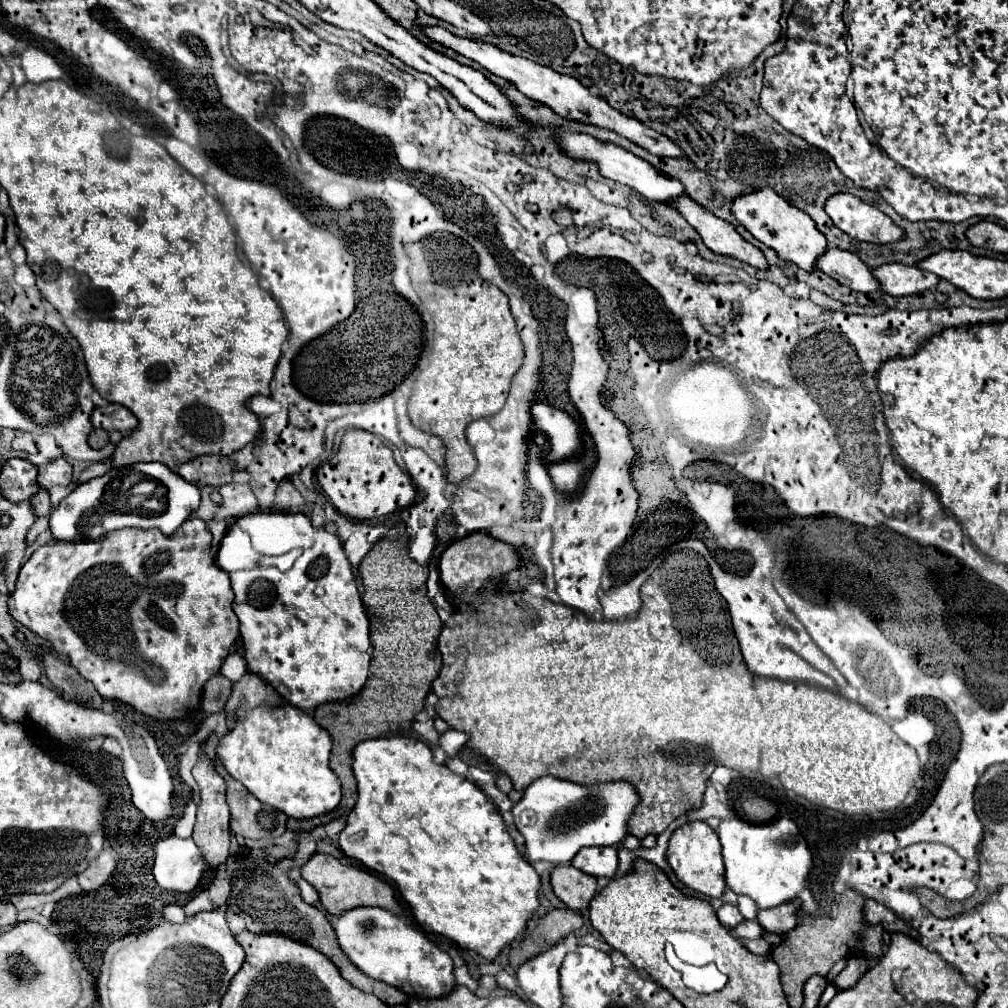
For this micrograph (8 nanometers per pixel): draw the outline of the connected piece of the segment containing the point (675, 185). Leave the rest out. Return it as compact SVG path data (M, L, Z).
M565 132L561 136L561 148L571 158L581 158L581 160L595 162L605 178L611 178L615 182L621 182L621 184L633 188L635 192L639 192L647 200L653 200L653 202L671 202L671 200L677 200L679 196L685 196L685 186L679 180L675 180L671 176L665 176L653 164L649 164L647 160L643 160L643 158L639 158L639 156L623 150L621 146L599 142L599 140L591 138L591 136L587 136L587 134L569 134L569 132Z

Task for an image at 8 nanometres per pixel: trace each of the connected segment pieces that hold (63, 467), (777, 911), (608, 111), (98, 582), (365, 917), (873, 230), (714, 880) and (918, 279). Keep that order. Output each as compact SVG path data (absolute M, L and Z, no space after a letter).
M59 456L59 458L55 458L53 462L39 466L37 482L39 482L39 486L45 488L45 490L49 490L49 488L55 486L55 484L67 486L67 484L71 482L71 472L73 472L71 464L69 464L63 456Z
M791 900L778 907L767 910L759 910L757 914L758 923L768 932L791 932L797 926L797 914L801 908L801 900Z
M425 28L425 34L447 46L447 48L453 48L455 52L479 62L483 68L487 68L489 72L513 82L527 98L531 100L539 100L541 104L547 104L555 114L559 114L561 118L567 118L567 120L575 120L575 122L583 122L583 124L591 124L591 126L597 126L597 128L607 128L607 130L613 130L617 132L619 136L635 142L637 146L645 148L647 152L655 154L655 156L663 156L663 158L687 158L687 154L675 144L671 142L667 136L643 126L639 120L631 118L631 116L625 116L621 112L617 112L615 108L611 108L607 104L607 100L599 98L599 96L593 96L579 80L571 78L571 76L563 76L547 66L541 66L541 64L535 64L527 58L521 58L521 56L513 56L509 52L503 52L499 50L497 46L493 44L487 44L487 42L481 42L481 40L467 40L467 38L459 38L459 36L453 36L449 30L445 28Z
M189 518L171 536L165 536L157 528L151 528L151 530L123 528L123 530L107 532L99 540L77 540L77 542L53 540L51 544L37 548L19 570L17 588L9 596L9 614L19 624L23 624L31 632L47 640L59 656L67 656L69 664L85 680L93 682L93 686L101 692L105 700L119 700L157 720L171 720L171 718L187 718L199 708L205 682L213 678L215 674L219 674L223 660L233 652L235 640L239 636L239 620L233 612L233 600L235 600L235 592L229 584L227 572L215 566L215 560L211 554L211 532L207 530L207 524L199 518Z
M357 906L337 916L333 930L341 950L369 978L403 990L409 998L441 998L453 992L453 960L421 930L377 906Z
M853 194L831 196L825 204L825 210L837 228L859 242L887 244L905 238L905 230L897 226L885 212Z
M687 822L685 826L677 828L669 840L667 860L677 874L679 882L689 886L695 892L705 894L707 898L721 898L727 890L725 876L723 876L723 860L721 860L721 844L717 832L705 822Z
M885 264L875 268L873 272L875 272L875 278L879 278L883 292L891 296L921 294L927 290L933 290L939 282L939 276L925 272L917 266L905 266L905 264Z

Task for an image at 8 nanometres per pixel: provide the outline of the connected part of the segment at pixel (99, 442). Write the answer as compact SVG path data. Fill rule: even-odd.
M93 430L89 434L89 444L93 448L105 448L109 444L109 434L105 430Z

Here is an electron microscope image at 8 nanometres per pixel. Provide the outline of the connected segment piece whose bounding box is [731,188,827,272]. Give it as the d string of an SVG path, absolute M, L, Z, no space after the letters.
M763 188L759 192L751 192L747 196L741 196L733 202L733 214L735 218L765 246L773 248L781 260L793 262L805 272L813 272L817 268L817 260L827 252L827 238L817 230L811 216L807 216L803 210L791 206L787 200L771 192L771 188Z

